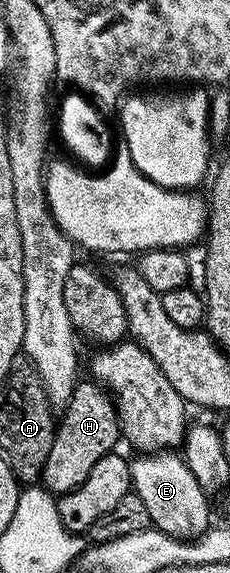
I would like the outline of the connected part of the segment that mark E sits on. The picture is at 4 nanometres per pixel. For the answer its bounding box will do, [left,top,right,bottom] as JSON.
[130,452,211,540]

